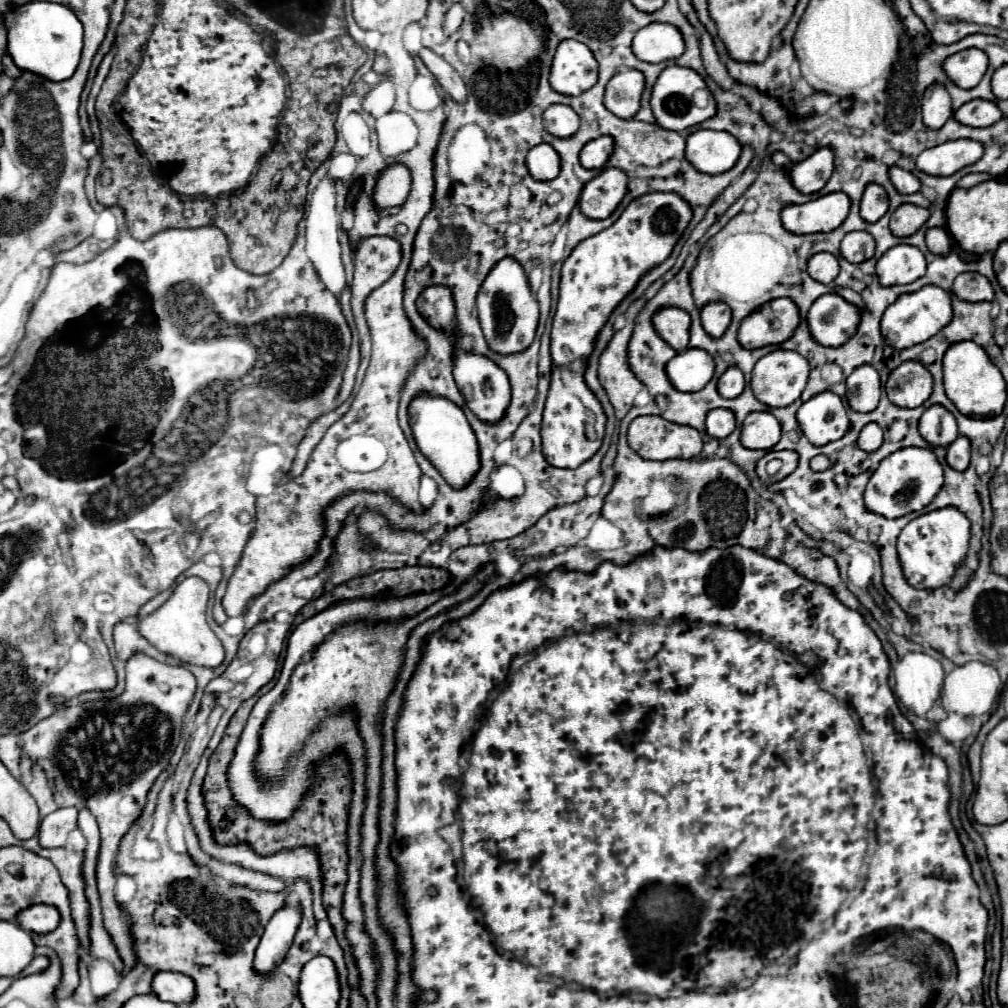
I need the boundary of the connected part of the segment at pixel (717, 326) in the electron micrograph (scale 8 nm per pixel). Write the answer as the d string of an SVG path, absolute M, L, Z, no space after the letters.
M715 301L715 303L707 303L703 309L701 309L701 323L703 323L703 329L713 337L713 339L719 339L729 323L731 323L731 307L721 303L721 301Z

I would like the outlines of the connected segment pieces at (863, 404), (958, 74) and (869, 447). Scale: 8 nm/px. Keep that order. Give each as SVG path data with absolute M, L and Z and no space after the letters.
M871 365L857 367L847 377L847 399L851 409L859 413L875 411L881 397L881 381L879 373Z
M965 49L947 57L943 69L957 87L971 89L987 71L987 55L981 49Z
M869 423L863 427L859 439L857 439L857 445L867 451L867 453L873 453L877 451L881 445L883 445L883 431L877 423Z

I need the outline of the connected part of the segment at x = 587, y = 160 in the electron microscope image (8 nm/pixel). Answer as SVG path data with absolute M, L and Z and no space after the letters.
M603 135L595 141L589 141L583 149L581 149L581 155L579 155L579 161L585 169L601 169L611 153L615 149L615 139L609 137L609 135Z

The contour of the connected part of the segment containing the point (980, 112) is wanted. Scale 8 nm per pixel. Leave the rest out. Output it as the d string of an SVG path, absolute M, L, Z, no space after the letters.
M973 99L955 111L955 119L959 119L963 125L969 127L989 127L1001 121L1003 113L995 101Z

